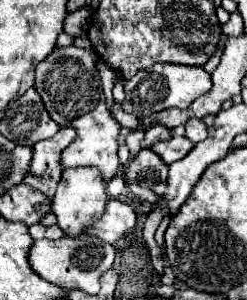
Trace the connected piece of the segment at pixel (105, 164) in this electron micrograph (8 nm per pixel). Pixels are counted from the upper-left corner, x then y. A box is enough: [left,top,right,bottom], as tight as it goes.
[36,47,120,181]

